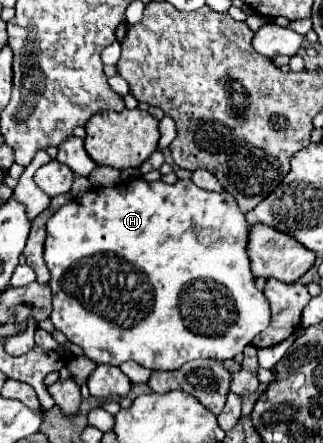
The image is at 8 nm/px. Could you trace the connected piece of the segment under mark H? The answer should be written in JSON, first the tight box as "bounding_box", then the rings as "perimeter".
{"bounding_box":[44,177,270,371],"perimeter":[[[142,177],[118,183],[114,187],[94,187],[86,195],[72,199],[62,205],[48,221],[46,221],[46,239],[44,239],[44,261],[50,269],[50,289],[54,295],[54,327],[66,335],[68,341],[82,347],[84,357],[96,363],[120,365],[122,361],[136,361],[138,365],[152,371],[174,371],[192,359],[234,359],[236,353],[242,353],[252,339],[262,333],[270,323],[270,305],[260,289],[256,289],[256,279],[250,271],[250,259],[246,253],[248,245],[248,223],[246,215],[240,211],[238,201],[230,193],[212,193],[200,189],[192,183],[192,179],[176,181],[174,185],[154,181],[148,183]]]}

